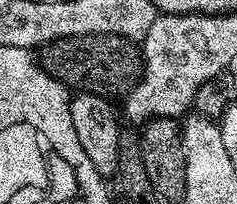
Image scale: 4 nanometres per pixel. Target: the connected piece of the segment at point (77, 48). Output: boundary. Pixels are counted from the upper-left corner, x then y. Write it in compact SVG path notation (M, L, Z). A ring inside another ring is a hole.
M85 34L75 38L58 38L41 47L40 66L59 78L63 86L74 92L86 91L105 95L110 100L129 92L143 72L139 43L111 34Z

